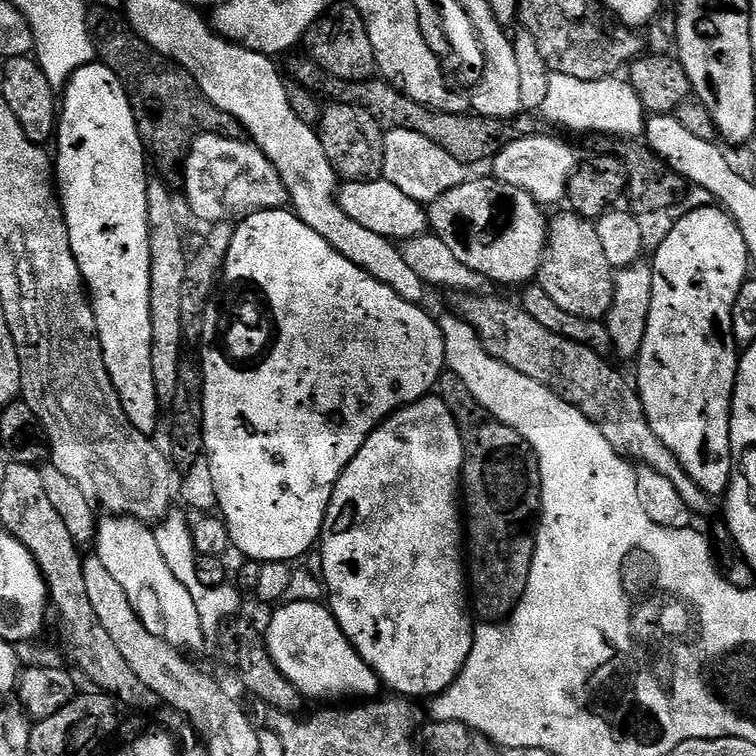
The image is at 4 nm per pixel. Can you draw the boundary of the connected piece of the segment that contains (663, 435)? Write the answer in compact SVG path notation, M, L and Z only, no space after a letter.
M719 206L712 208L696 208L688 212L668 233L664 241L656 248L656 257L650 260L652 265L652 277L654 278L654 294L650 298L650 318L646 322L646 338L642 338L638 365L640 369L634 376L634 387L640 393L640 401L646 410L646 418L650 422L650 430L658 434L662 446L682 462L686 474L702 486L707 496L713 498L723 497L728 490L728 483L732 481L732 443L730 442L730 422L732 421L732 392L736 388L736 370L738 367L738 345L732 336L732 315L734 314L734 302L738 298L738 290L742 290L744 281L749 279L750 261L748 258L748 247L742 238L742 230L732 221L725 209Z

